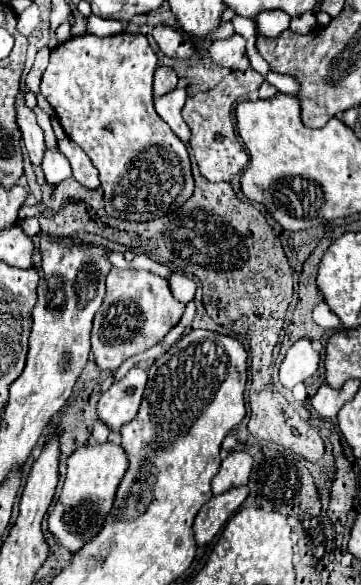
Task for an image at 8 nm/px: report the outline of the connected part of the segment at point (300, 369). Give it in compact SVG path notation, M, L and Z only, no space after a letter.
M301 338L297 340L289 350L287 356L279 368L279 380L285 388L293 388L295 384L311 378L317 368L319 368L321 356L319 352L313 348L309 338Z

